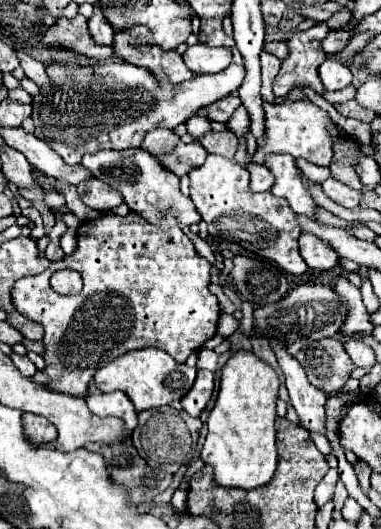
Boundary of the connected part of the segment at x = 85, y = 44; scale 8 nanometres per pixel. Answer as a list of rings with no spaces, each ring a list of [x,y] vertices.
[[[76,16],[72,20],[68,18],[58,18],[48,32],[42,38],[44,46],[62,46],[74,54],[82,54],[88,58],[96,58],[96,60],[106,60],[114,54],[114,50],[110,46],[98,46],[94,44],[94,40],[88,34],[88,26],[86,26],[86,18],[84,16]]]

